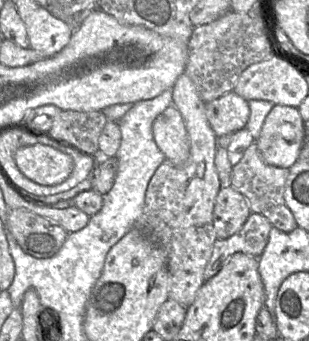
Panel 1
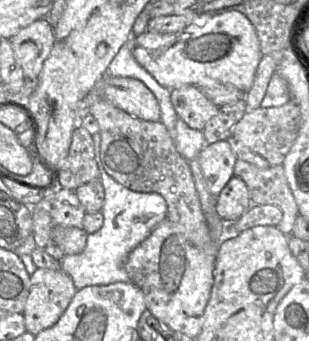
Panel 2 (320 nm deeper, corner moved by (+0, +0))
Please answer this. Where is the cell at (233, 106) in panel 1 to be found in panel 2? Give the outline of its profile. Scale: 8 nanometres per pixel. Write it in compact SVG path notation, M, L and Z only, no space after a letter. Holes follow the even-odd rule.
M196 86L172 89L170 95L178 117L196 130L203 130L206 123L219 111L219 107Z

